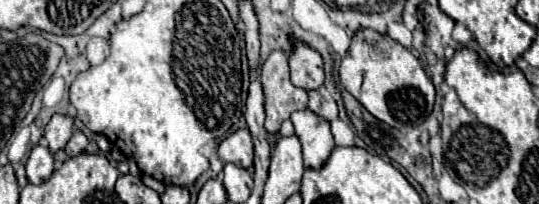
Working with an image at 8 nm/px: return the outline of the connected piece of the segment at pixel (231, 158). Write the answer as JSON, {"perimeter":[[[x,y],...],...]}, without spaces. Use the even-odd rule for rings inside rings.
{"perimeter":[[[241,128],[219,144],[219,158],[241,168],[253,166],[253,142],[249,128]]]}

